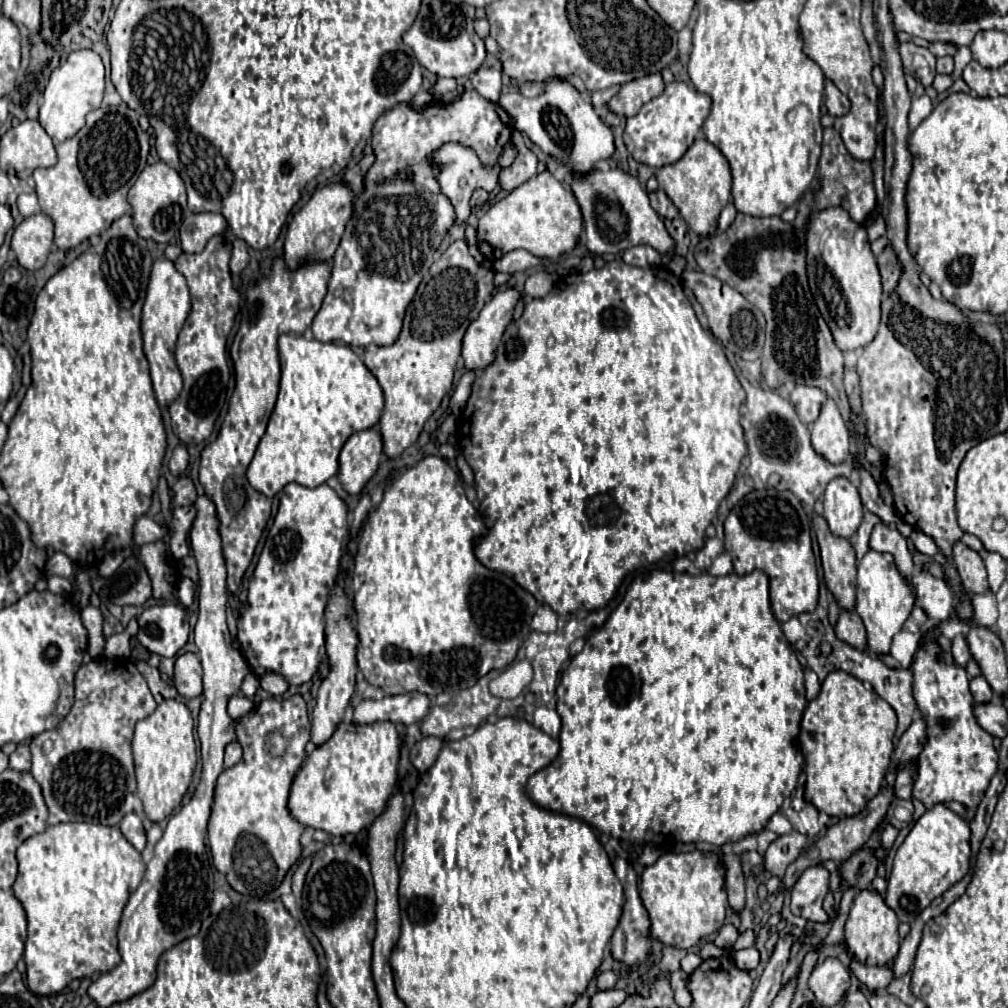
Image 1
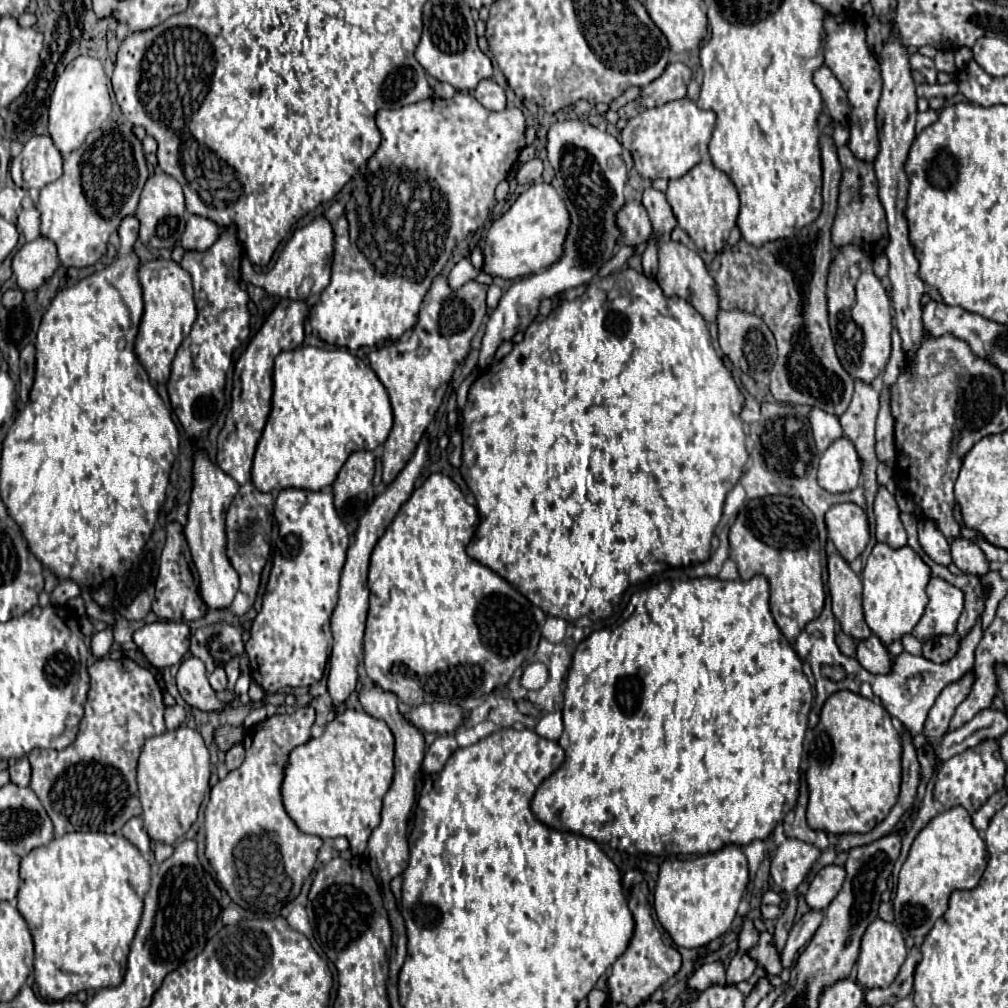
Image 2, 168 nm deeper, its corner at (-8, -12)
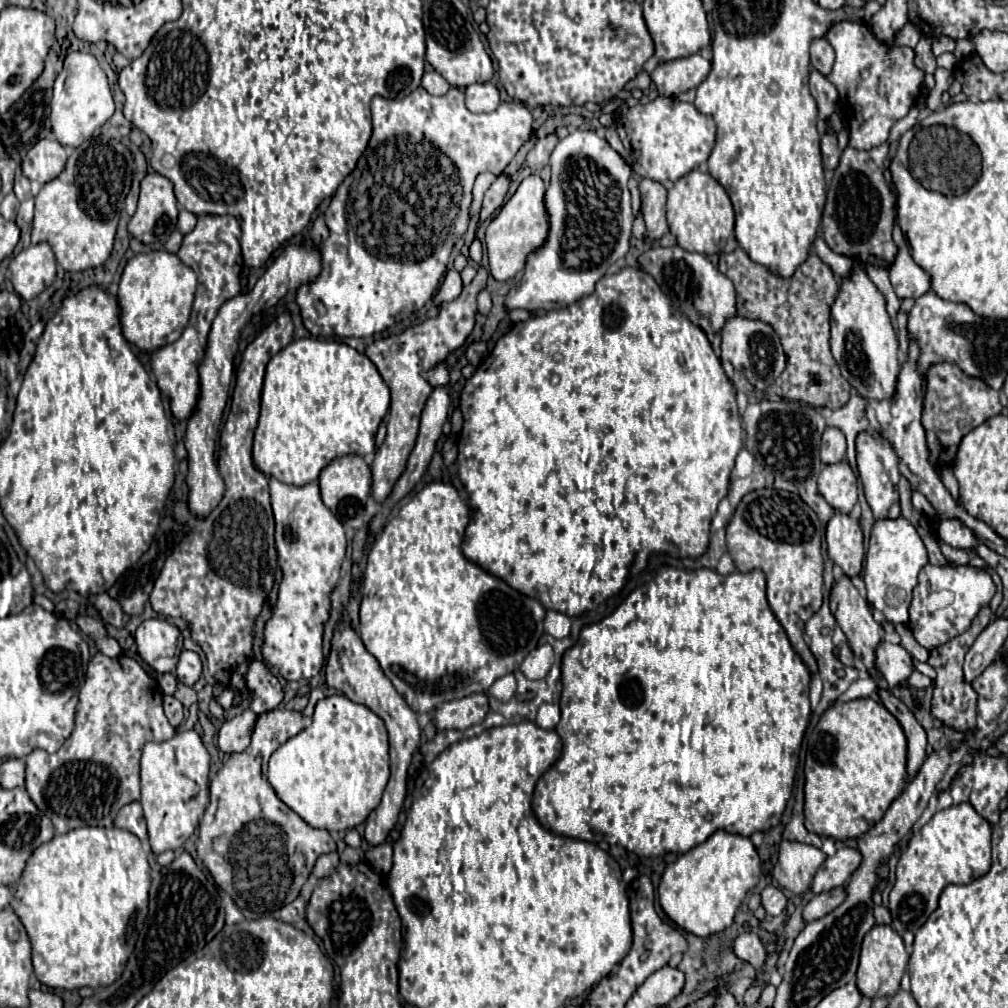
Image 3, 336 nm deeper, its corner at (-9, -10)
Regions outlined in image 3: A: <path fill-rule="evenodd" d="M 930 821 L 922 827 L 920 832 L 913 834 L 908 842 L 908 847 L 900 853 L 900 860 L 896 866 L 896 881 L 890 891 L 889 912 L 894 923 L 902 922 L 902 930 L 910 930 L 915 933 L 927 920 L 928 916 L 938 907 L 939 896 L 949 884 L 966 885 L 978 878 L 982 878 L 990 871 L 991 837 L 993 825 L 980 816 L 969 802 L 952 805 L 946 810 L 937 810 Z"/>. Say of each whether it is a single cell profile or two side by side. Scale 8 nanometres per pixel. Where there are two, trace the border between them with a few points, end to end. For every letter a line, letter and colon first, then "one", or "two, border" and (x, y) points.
A: one

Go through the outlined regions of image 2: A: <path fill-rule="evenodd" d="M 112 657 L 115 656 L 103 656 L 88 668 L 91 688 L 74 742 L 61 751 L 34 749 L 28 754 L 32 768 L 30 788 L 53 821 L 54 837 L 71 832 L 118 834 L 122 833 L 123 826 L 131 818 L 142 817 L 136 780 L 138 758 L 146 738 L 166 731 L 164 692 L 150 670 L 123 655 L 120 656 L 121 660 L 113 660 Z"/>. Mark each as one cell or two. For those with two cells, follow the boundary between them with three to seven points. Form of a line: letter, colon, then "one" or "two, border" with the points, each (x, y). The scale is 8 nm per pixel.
A: one

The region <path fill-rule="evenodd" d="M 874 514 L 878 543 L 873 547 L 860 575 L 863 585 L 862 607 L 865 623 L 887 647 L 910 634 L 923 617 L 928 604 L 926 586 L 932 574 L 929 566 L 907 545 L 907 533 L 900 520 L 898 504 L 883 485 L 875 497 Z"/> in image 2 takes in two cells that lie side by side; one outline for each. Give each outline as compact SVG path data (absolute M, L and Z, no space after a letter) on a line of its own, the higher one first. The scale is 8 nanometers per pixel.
M880 486L874 501L876 519L875 536L877 542L889 546L892 550L903 549L907 545L907 533L900 520L900 509L895 497Z
M877 543L872 550L860 575L863 585L862 607L865 623L887 647L910 634L923 617L928 604L926 586L932 574L929 566L909 546L892 550L889 546Z

